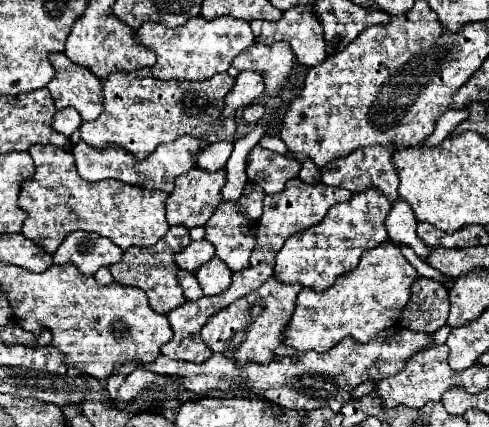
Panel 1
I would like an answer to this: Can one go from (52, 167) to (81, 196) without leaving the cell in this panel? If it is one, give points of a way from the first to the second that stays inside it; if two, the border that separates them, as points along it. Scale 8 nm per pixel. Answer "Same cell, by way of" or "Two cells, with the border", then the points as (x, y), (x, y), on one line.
Same cell, by way of (64, 178)

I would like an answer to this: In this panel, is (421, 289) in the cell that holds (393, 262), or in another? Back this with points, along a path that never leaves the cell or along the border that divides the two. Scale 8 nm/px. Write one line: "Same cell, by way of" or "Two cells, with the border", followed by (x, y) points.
Two cells, with the border (398, 323), (399, 318), (402, 317), (403, 308), (406, 308), (407, 302), (410, 300), (410, 289), (414, 281), (417, 278), (419, 278)

